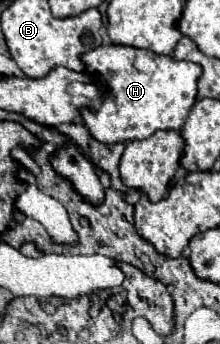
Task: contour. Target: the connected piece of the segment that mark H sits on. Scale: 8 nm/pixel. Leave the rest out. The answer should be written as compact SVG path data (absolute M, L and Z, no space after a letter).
M123 44L99 46L87 52L83 62L87 64L85 72L99 78L107 88L99 112L83 112L91 136L99 142L115 144L145 140L155 130L179 130L197 102L197 82L203 68L195 62L159 56L151 50Z

